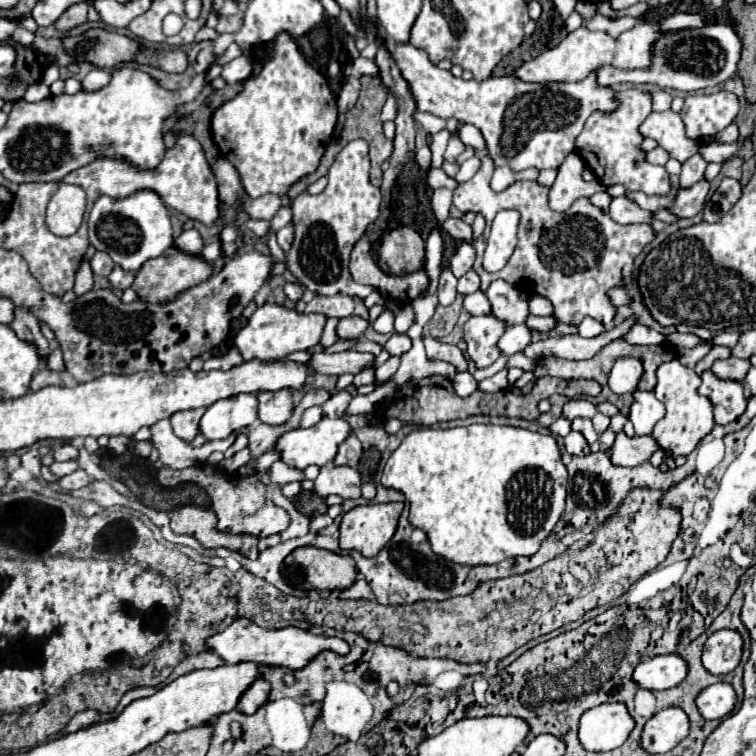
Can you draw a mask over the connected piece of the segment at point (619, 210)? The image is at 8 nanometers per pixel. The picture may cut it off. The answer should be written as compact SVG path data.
M625 196L613 198L607 208L607 214L609 214L609 218L613 218L619 224L641 224L641 222L651 224L653 222L651 212L641 210L635 202L627 200Z

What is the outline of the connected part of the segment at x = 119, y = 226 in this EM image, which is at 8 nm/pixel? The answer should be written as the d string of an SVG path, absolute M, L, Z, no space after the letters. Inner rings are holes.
M141 190L123 200L101 196L89 214L89 240L97 250L107 252L123 270L137 272L143 262L161 256L173 246L171 220L165 204L151 190Z

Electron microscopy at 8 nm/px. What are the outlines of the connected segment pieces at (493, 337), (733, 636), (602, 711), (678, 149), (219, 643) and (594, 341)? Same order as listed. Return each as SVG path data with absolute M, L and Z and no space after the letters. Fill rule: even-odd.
M493 314L471 316L465 322L463 338L467 342L467 354L477 368L487 368L501 356L497 340L505 330L507 330L505 322L493 318Z
M719 630L709 636L703 650L703 666L719 676L733 672L741 662L743 636L737 630Z
M623 702L601 704L581 716L579 740L585 750L607 752L623 746L633 728L635 720Z
M673 110L651 112L651 116L641 124L639 130L643 136L657 140L657 144L665 148L669 156L677 158L679 162L685 162L689 156L693 156L699 150L699 142L687 138L683 120Z
M237 618L231 626L227 626L223 632L213 634L207 638L207 648L219 654L227 664L239 664L239 662L257 662L263 666L285 666L289 670L303 668L311 658L315 658L321 650L333 650L337 654L347 654L349 646L341 638L325 638L315 636L307 630L299 630L293 626L281 628L281 630L269 630L261 628L255 622L247 618Z
M631 318L631 320L625 320L621 326L615 326L613 330L609 332L603 332L595 338L583 338L579 334L569 334L569 336L557 336L557 338L549 338L549 342L553 342L553 354L561 356L561 358L567 358L567 360L589 360L593 358L603 346L607 346L611 340L615 338L621 338L637 320Z

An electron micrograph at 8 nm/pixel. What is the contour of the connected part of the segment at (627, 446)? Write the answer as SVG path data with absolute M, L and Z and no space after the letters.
M625 432L617 434L613 448L609 450L609 458L617 466L639 466L651 458L661 446L653 442L653 436L633 436L629 438Z

